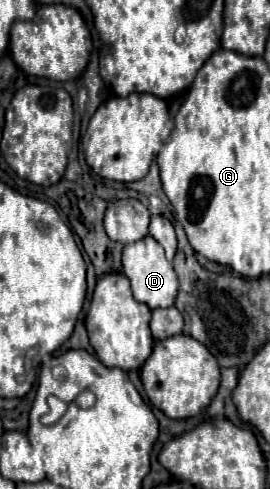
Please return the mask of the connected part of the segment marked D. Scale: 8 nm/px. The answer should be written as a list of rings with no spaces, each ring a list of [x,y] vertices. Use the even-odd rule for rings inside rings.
[[[145,236],[141,242],[127,244],[123,248],[123,274],[131,282],[133,296],[137,302],[147,304],[151,310],[155,308],[169,308],[175,304],[177,292],[179,292],[179,280],[173,270],[173,264],[165,258],[159,242],[151,236]]]

